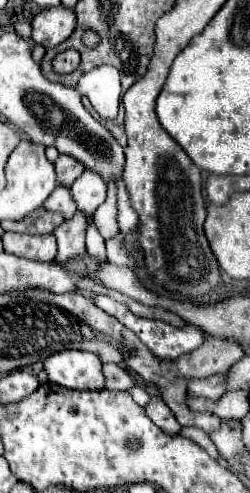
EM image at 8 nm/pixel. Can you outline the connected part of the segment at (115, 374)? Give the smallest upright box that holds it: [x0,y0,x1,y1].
[103,364,135,390]

